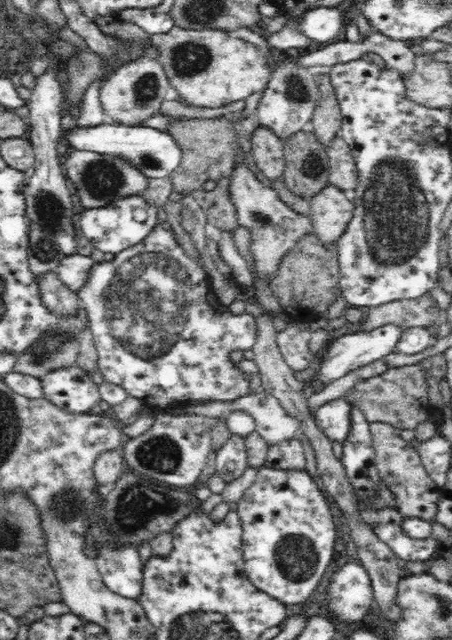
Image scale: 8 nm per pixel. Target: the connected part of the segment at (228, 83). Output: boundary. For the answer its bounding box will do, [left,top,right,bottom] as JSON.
[149,26,272,108]

